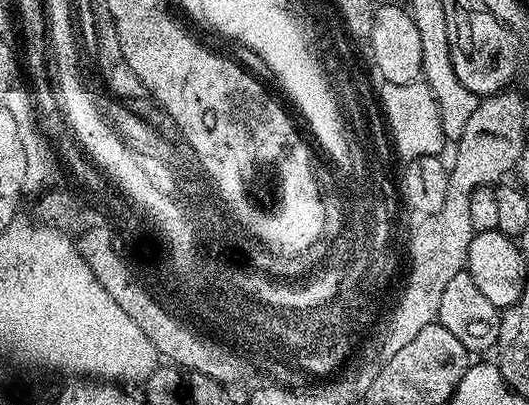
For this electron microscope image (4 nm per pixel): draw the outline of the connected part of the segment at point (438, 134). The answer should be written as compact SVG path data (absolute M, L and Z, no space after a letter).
M416 81L405 85L380 82L377 87L377 98L385 116L385 126L393 144L394 154L398 158L400 155L403 161L410 161L444 154L445 140L441 129L441 113L426 82Z

